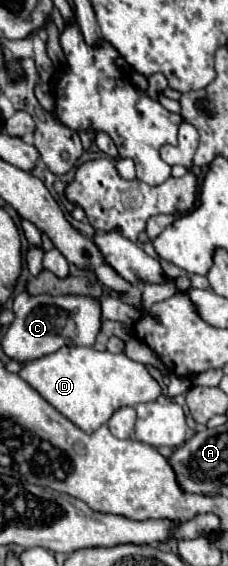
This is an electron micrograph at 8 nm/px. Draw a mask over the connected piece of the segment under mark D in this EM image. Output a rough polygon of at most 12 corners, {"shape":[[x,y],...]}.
{"shape":[[61,347],[19,377],[85,433],[161,397],[125,353]]}

